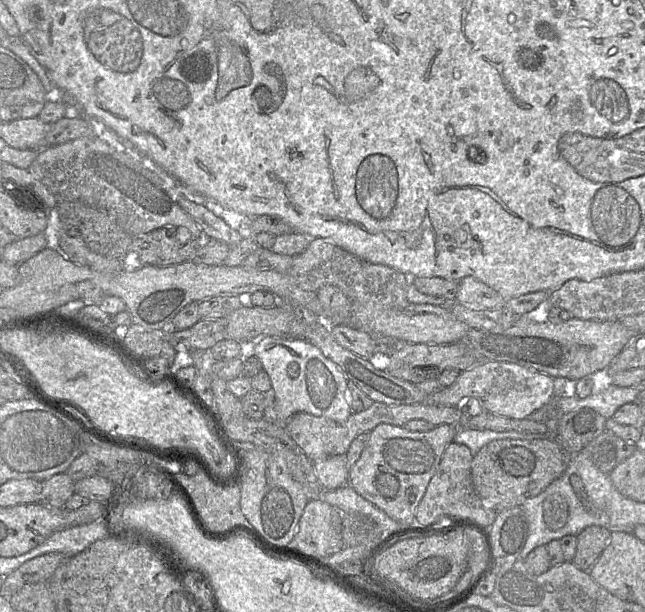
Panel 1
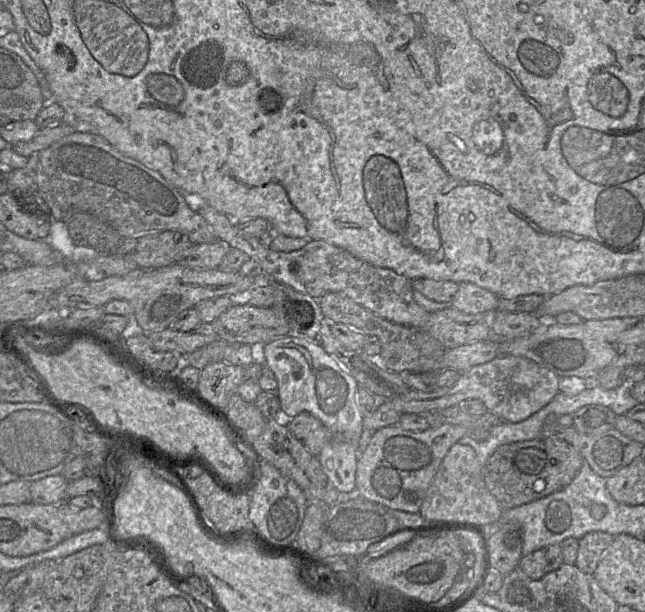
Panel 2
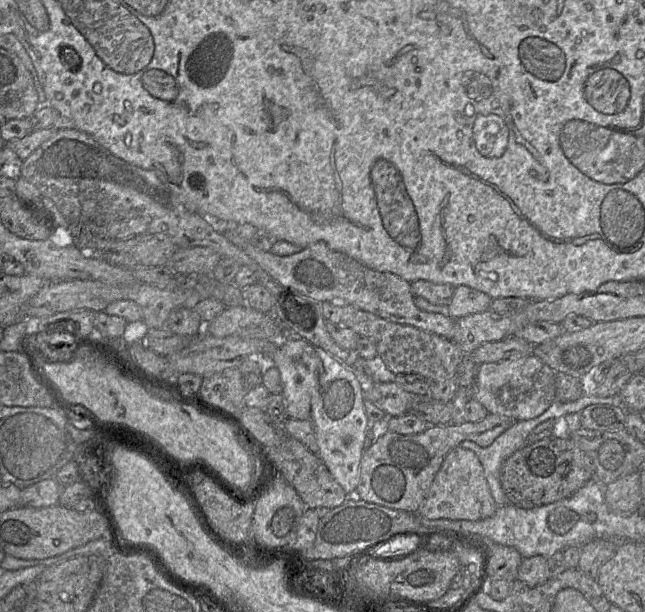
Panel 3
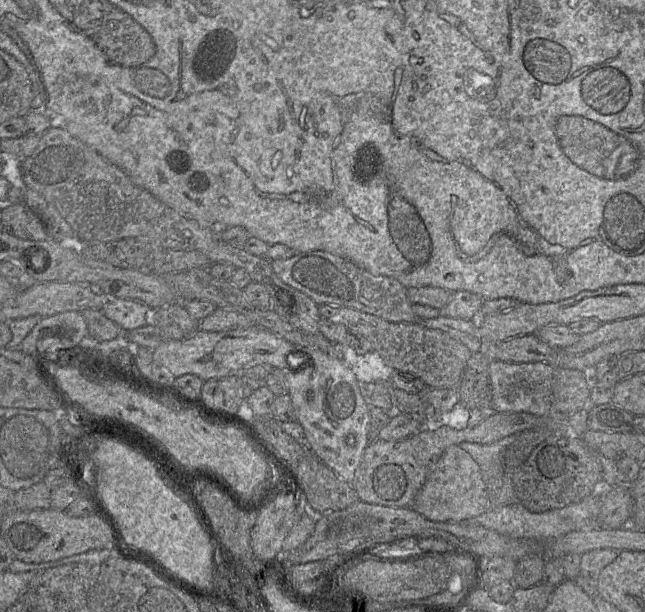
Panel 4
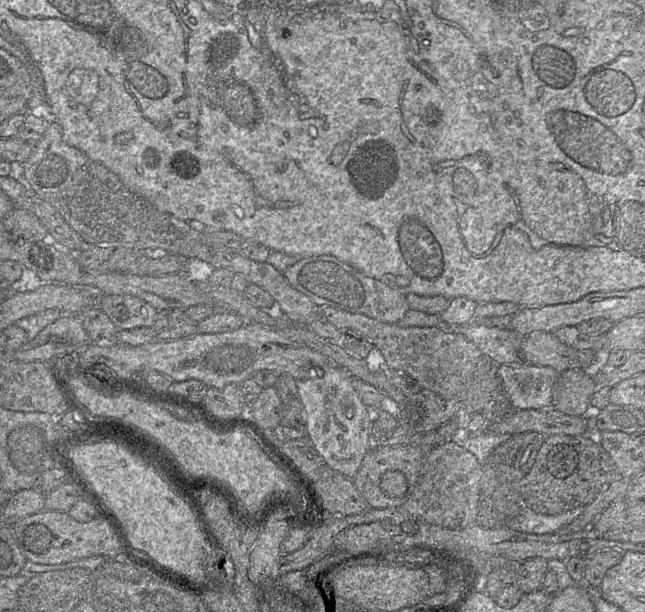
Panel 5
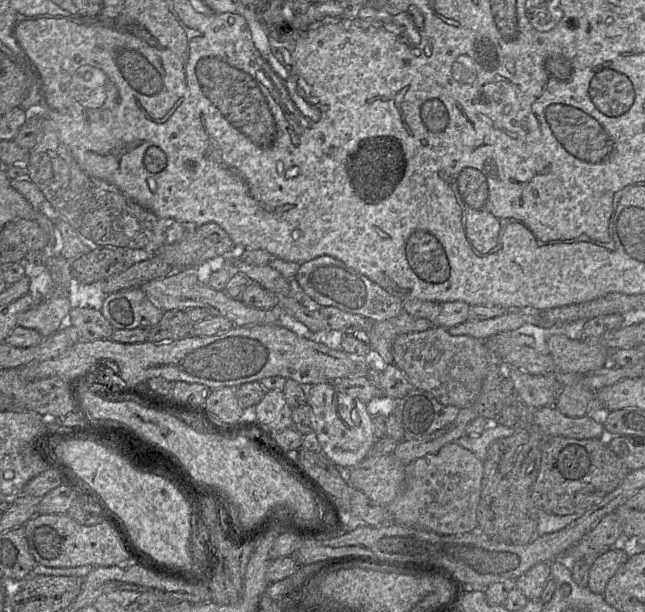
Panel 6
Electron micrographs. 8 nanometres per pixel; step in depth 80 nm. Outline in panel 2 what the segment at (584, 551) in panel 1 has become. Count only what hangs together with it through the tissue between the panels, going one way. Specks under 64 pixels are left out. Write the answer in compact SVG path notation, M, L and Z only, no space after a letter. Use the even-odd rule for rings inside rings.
M594 531L585 534L579 539L576 567L583 573L593 575L601 557L613 540L614 536L606 532Z

